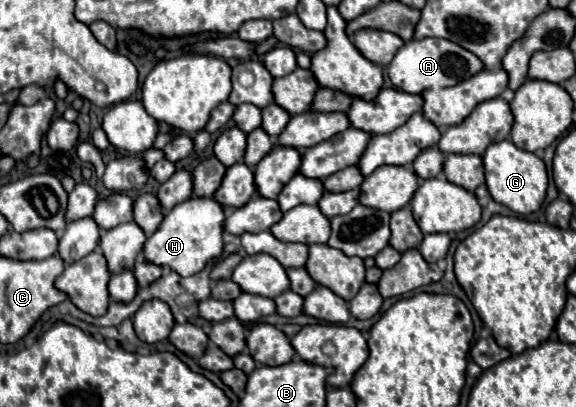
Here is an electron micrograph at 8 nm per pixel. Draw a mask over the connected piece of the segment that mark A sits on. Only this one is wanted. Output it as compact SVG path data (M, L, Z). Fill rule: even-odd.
M426 37L420 41L412 39L402 45L402 49L396 53L392 63L388 65L388 77L392 85L404 93L422 93L424 89L432 89L432 87L452 87L464 79L470 79L482 69L484 69L484 63L468 49L448 39Z

